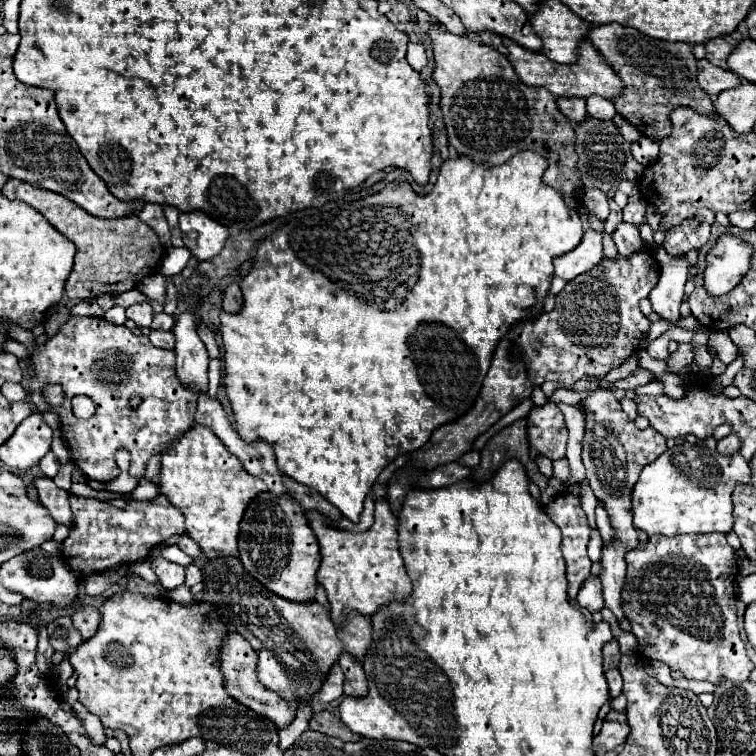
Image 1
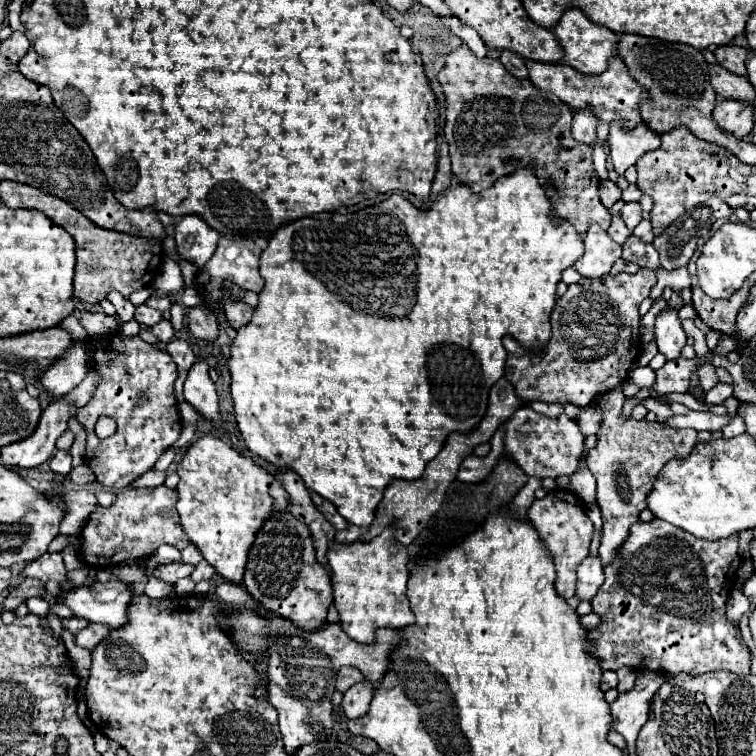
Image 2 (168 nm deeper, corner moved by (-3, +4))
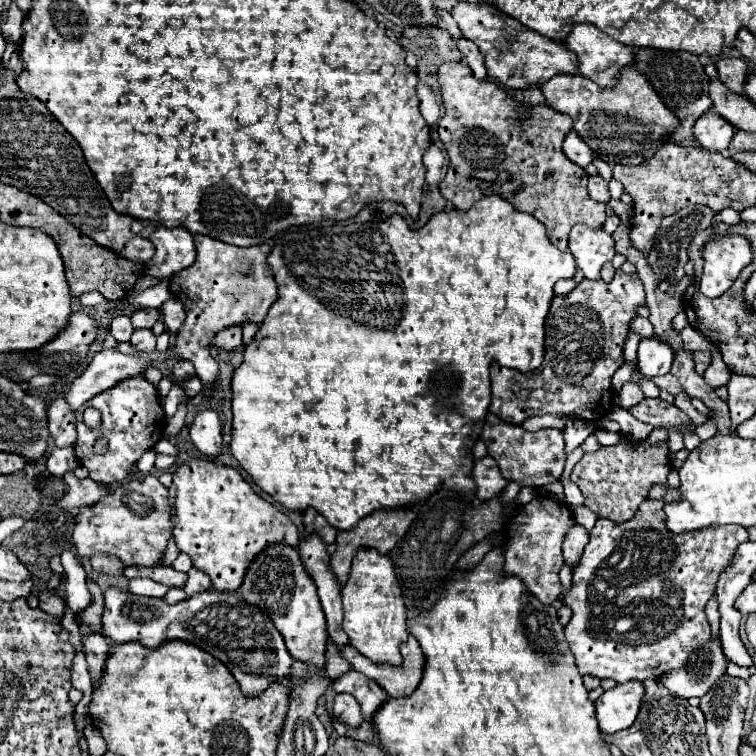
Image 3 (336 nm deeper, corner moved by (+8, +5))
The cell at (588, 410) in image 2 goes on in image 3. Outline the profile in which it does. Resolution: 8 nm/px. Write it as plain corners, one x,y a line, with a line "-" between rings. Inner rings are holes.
602,430
602,432
596,432
596,438
600,440
602,446
614,446
614,444
618,444
622,440
622,434
620,432
606,432
606,430

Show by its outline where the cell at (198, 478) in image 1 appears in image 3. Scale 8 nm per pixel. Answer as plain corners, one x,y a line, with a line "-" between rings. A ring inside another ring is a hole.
194,458
174,472
170,490
172,534
180,552
188,554
194,568
206,572
220,592
238,590
248,564
268,544
298,546
298,530
286,512
262,500
238,470
206,458

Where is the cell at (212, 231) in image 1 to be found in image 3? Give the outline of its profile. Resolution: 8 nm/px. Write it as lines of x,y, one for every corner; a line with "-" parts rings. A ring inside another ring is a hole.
158,226
150,236
150,242
156,252
150,264
146,264
146,274
154,278
170,278
194,264
194,240
190,232
184,232
184,228

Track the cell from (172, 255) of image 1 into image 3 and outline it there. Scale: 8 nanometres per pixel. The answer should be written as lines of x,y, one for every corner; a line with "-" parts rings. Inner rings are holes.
162,280
158,286
154,288
148,288
144,292
132,292
128,296
128,304
134,306
134,310
140,310
140,308
160,308
164,304
164,300
170,298
170,292
168,292
168,282

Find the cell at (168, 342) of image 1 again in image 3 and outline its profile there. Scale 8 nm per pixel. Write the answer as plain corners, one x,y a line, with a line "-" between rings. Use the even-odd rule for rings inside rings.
184,360
174,364
172,374
174,374
174,382
182,382
182,380
186,380
186,378
190,378
190,376
196,376
196,374
194,374
194,366
192,366
190,362
184,362

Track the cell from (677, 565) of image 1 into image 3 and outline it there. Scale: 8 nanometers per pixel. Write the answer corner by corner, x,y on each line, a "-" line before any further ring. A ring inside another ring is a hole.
668,488
662,500
646,498
636,516
624,524
598,520
590,530
590,542
576,570
572,570
572,586
564,596
572,616
564,632
574,652
580,674
612,678
616,682
660,678
670,670
688,662
692,648
710,642
710,624
706,618
706,602
714,596
720,572
728,568
736,548
748,542
748,530
736,524
700,528
688,534
674,534
664,524
664,506
680,500
676,488

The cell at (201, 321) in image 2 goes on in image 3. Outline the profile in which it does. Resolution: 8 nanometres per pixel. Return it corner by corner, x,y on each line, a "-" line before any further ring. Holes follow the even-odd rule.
168,298
168,300
162,304
160,312
162,312
162,318
164,318
166,328
168,328
172,334
176,334
178,328
180,328
180,326
184,324
184,320
186,320
186,312
184,312
182,304
180,304
178,300
174,300
174,298

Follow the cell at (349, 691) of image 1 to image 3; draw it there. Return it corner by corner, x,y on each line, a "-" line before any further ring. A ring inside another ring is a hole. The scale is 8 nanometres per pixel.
336,694
334,698
334,716
352,728
360,728
362,712
360,704
350,694

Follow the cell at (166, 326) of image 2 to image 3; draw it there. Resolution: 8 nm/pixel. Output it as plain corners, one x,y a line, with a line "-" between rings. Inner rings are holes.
134,330
130,344
136,350
156,350
156,336
152,334
152,330

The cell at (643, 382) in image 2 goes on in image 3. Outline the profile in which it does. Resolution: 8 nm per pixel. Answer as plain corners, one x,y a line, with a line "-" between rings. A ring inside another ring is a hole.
626,382
626,384
622,386
622,390
618,392
618,404
620,404
620,408
624,408
624,410
630,410
632,406
640,404
640,400
644,400
644,394
642,394
642,390
640,390
638,384

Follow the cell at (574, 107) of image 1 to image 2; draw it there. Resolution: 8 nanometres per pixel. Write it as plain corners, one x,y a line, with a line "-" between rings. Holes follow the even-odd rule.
577,109
573,113
573,127
571,127
573,137
577,141
583,141
583,143
591,145
595,141
595,123
597,123
597,119
595,119
593,113

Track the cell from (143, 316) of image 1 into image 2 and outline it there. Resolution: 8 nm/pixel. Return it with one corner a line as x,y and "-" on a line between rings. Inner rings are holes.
139,305
135,309
135,321
139,325
143,325
143,327
151,327
151,325
155,325
161,319
163,319
163,315
157,309
151,309
151,307
145,307
145,305

